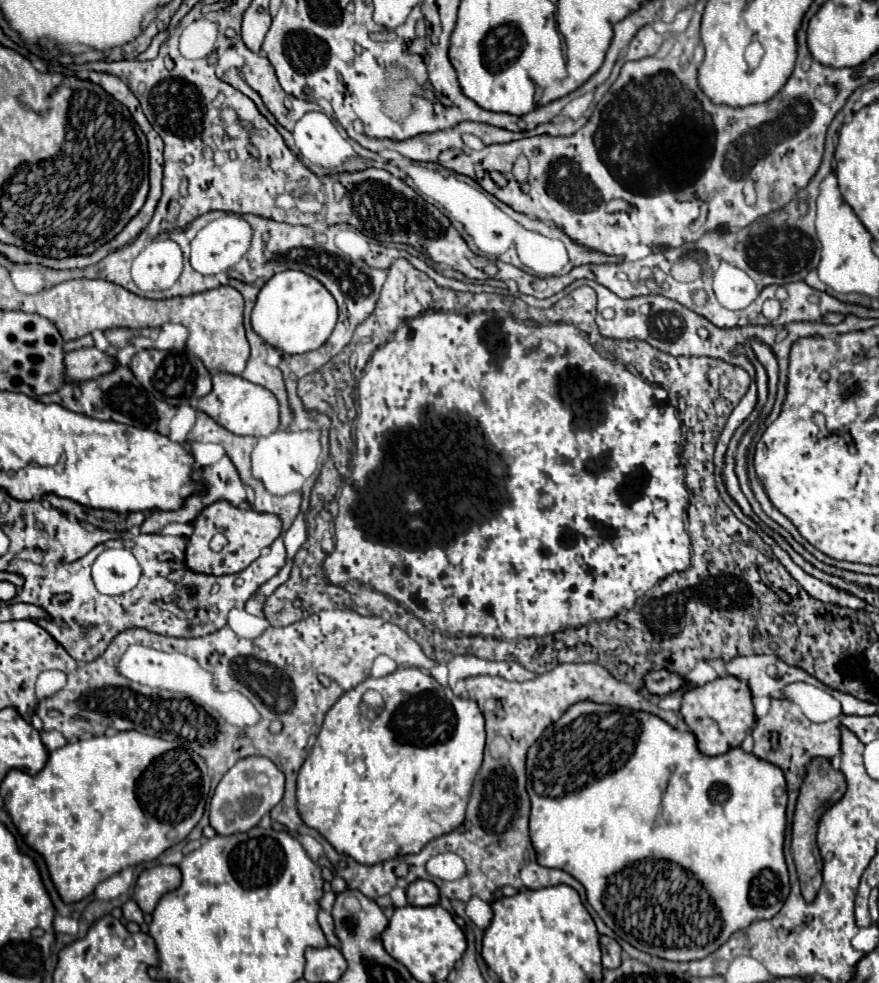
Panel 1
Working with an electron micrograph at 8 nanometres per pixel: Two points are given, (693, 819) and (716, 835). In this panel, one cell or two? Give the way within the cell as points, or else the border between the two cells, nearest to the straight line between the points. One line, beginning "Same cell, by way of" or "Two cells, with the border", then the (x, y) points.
Same cell, by way of (700, 836)

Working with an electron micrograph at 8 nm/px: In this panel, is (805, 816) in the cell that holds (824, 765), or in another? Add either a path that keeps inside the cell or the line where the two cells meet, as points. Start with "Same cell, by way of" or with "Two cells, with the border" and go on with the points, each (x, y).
Same cell, by way of (823, 793)

